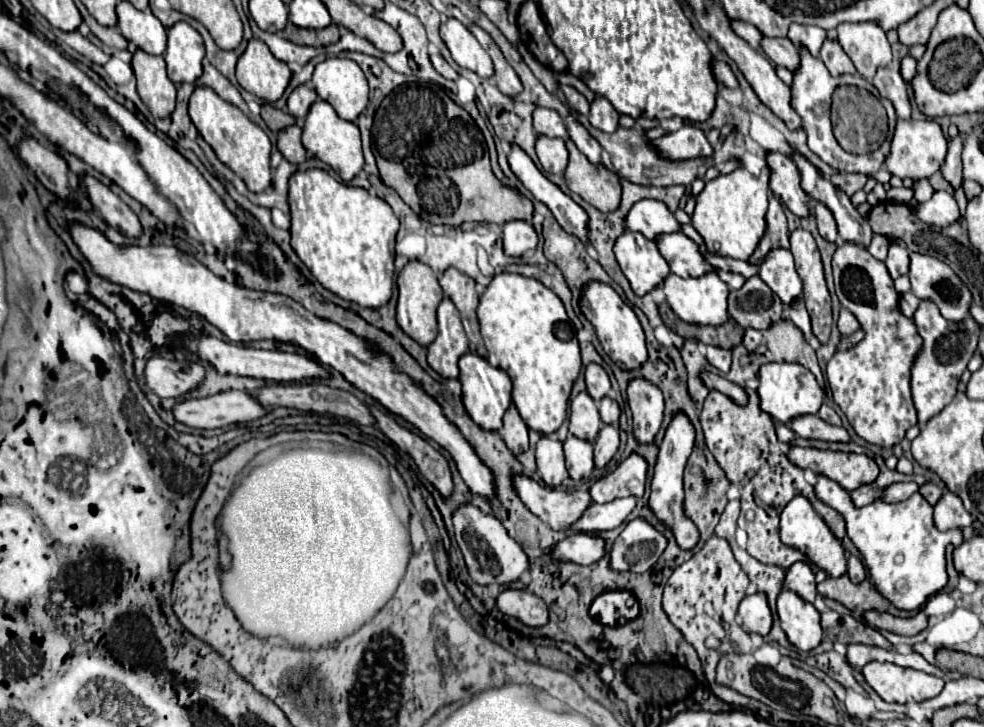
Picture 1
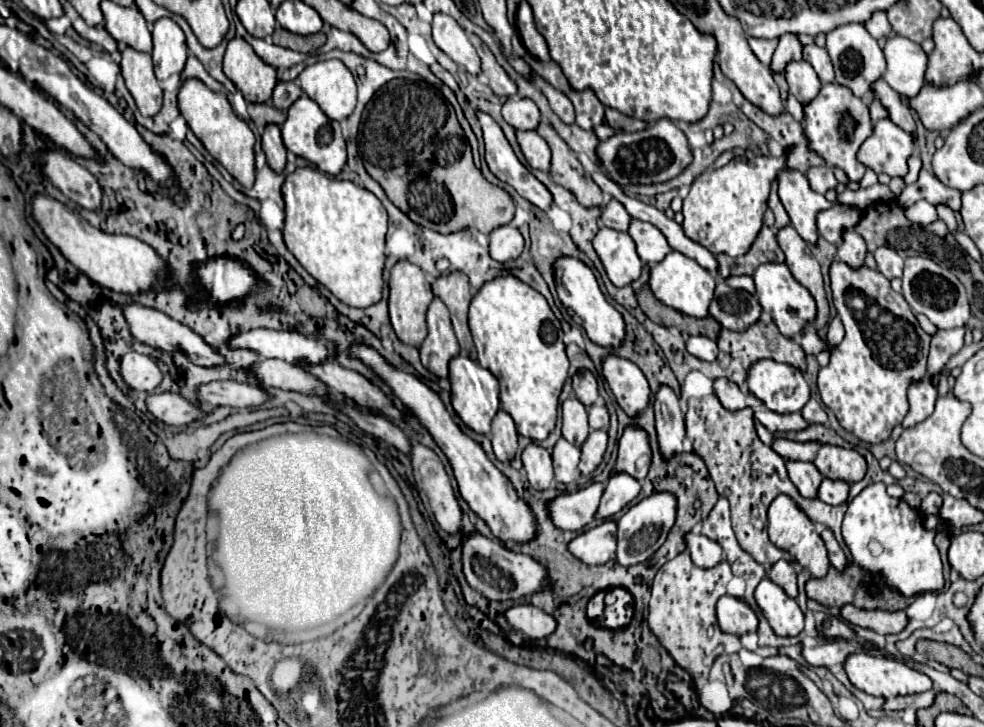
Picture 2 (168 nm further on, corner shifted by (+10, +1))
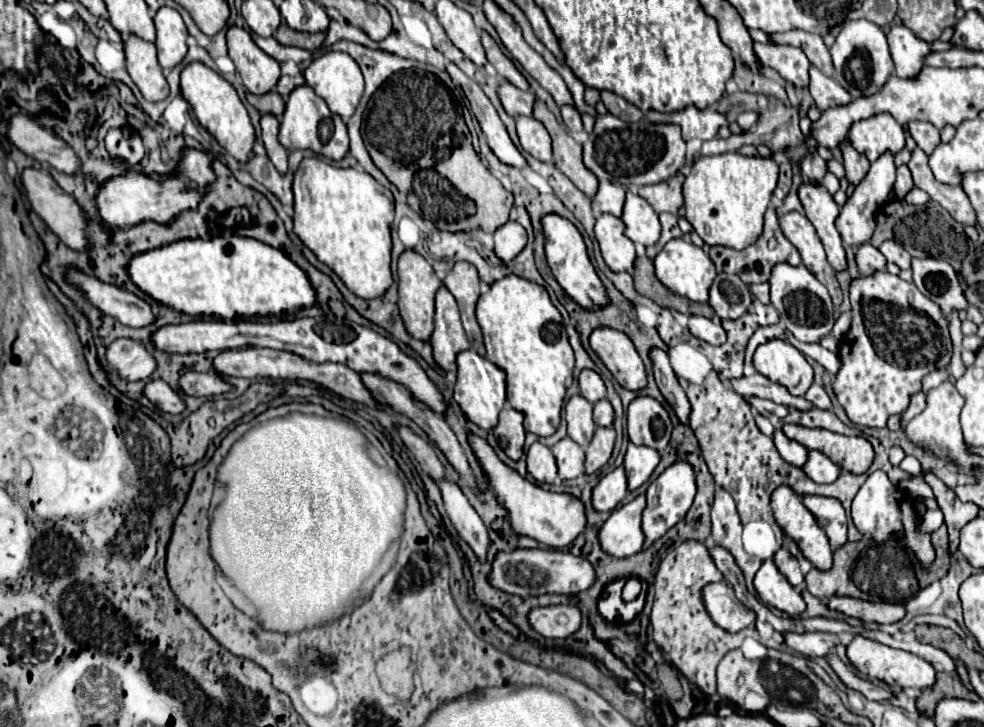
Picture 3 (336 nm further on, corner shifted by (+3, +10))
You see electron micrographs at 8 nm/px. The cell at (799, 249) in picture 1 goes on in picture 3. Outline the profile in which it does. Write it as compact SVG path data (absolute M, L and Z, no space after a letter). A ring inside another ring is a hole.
M787 212L787 214L779 216L779 226L781 226L785 238L799 250L807 270L829 290L835 308L839 308L841 288L835 278L835 270L831 270L831 264L825 258L823 244L819 240L813 224L807 220L805 214Z

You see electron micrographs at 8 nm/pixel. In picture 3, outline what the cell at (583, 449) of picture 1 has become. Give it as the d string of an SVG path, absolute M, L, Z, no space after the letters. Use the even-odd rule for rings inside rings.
M571 438L559 440L551 450L555 454L557 472L559 472L561 480L571 480L571 478L577 478L577 476L581 476L585 472L583 470L583 466L585 466L585 452Z

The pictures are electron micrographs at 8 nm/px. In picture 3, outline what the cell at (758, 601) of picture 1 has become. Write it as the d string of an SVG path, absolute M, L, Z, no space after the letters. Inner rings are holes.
M711 582L701 590L703 606L709 618L727 632L739 632L755 624L755 612L743 606L727 582Z

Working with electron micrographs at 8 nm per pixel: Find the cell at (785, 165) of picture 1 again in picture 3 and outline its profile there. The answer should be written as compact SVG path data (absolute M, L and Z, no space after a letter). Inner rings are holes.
M805 182L799 188L799 198L803 202L809 222L815 226L815 230L825 246L829 264L833 266L835 272L847 270L843 240L835 226L835 220L839 216L839 206L835 204L833 196L827 192L825 186L811 186L809 182Z

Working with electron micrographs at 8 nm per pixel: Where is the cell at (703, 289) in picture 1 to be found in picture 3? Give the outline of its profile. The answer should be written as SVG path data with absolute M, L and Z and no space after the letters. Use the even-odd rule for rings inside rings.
M673 238L655 256L653 264L655 264L657 278L669 290L673 290L675 294L685 296L689 300L695 300L695 302L707 302L707 292L709 292L709 286L717 272L715 272L715 266L711 266L711 258L701 248L697 248L691 242L685 242L683 238Z

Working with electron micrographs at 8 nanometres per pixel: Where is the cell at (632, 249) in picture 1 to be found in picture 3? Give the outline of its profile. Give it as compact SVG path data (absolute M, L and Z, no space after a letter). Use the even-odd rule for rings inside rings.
M601 214L595 222L595 238L601 248L605 264L613 272L631 272L635 262L635 246L623 234L621 218L613 214Z

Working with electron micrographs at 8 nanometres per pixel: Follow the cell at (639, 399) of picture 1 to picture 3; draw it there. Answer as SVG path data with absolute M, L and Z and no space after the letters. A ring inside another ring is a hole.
M599 326L591 332L589 344L623 388L637 392L647 386L645 366L627 334L609 326Z

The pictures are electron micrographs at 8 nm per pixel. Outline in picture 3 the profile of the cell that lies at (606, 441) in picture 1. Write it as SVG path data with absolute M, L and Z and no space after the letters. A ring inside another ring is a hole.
M597 428L595 436L587 448L587 460L585 460L585 472L593 474L597 472L607 460L611 458L615 442L615 430L613 428Z

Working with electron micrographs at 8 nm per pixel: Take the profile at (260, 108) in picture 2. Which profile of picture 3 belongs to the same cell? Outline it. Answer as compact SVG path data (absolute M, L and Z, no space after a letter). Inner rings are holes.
M271 90L271 92L263 94L263 96L255 96L255 94L247 92L247 102L253 104L261 114L273 114L279 120L281 120L283 110L285 110L285 100L275 90Z

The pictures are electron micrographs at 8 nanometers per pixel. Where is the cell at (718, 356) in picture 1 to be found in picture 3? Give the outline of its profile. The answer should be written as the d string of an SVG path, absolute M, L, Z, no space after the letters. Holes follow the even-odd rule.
M691 316L689 318L689 330L695 338L705 340L713 346L721 346L725 342L725 330L719 320L711 320L705 316Z

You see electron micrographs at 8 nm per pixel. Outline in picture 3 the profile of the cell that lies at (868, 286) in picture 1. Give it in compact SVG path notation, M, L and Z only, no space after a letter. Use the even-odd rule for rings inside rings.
M889 272L853 280L849 296L853 306L853 324L839 344L839 358L843 362L843 368L835 376L833 388L853 424L885 428L887 418L891 414L901 414L907 408L909 396L921 390L921 378L925 374L949 366L953 354L949 322L941 308L933 300L923 296L913 282L905 282Z

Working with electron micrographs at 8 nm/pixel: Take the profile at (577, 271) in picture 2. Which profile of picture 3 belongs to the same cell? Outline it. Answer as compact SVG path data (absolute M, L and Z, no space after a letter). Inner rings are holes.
M545 214L541 218L543 224L543 234L545 234L545 254L547 254L547 262L551 266L551 272L555 276L555 280L559 282L559 286L583 308L587 310L597 310L601 306L607 304L607 294L603 294L603 284L599 280L599 276L595 274L595 268L587 256L587 248L583 242L583 236L579 234L579 230L573 226L573 222L569 222L567 218L559 216L559 214Z

